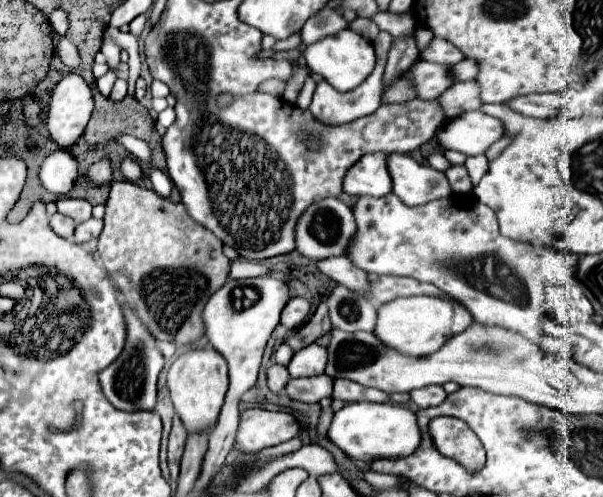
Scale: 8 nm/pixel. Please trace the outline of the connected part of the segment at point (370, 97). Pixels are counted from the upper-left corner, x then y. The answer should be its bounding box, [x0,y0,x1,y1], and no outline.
[310,32,392,126]

